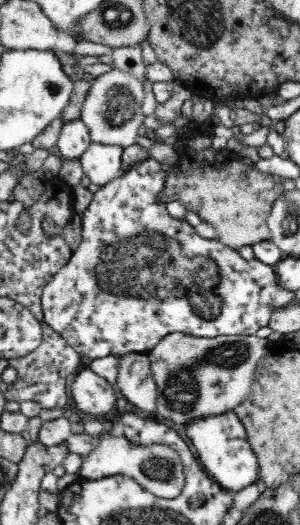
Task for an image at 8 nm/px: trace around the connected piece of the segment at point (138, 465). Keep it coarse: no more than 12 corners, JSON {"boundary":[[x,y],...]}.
{"boundary":[[107,432],[83,458],[84,481],[130,476],[163,499],[179,496],[183,464],[173,450],[132,446]]}

